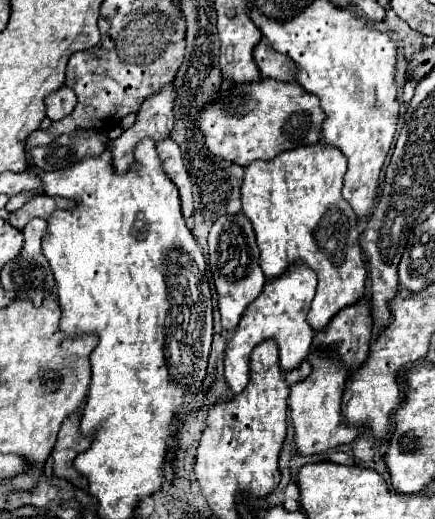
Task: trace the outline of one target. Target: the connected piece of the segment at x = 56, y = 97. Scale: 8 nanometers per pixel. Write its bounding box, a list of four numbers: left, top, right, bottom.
[45,87,77,121]

